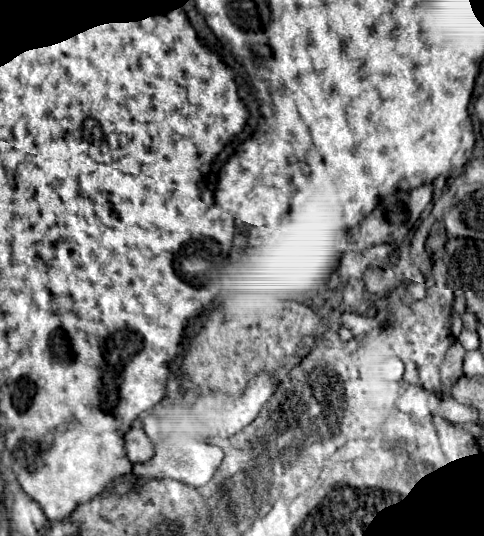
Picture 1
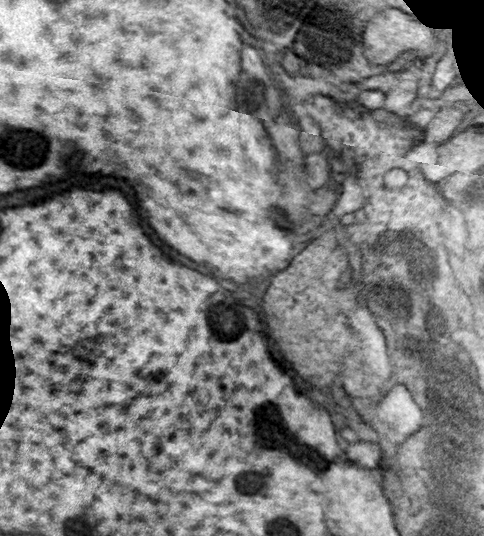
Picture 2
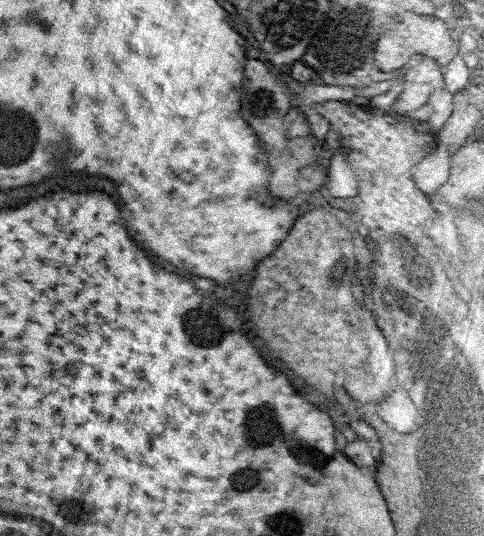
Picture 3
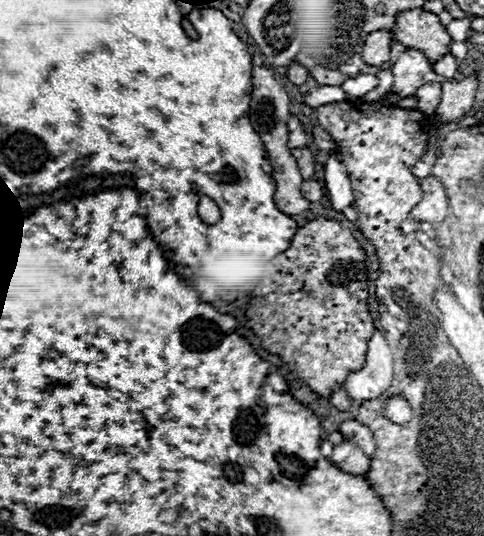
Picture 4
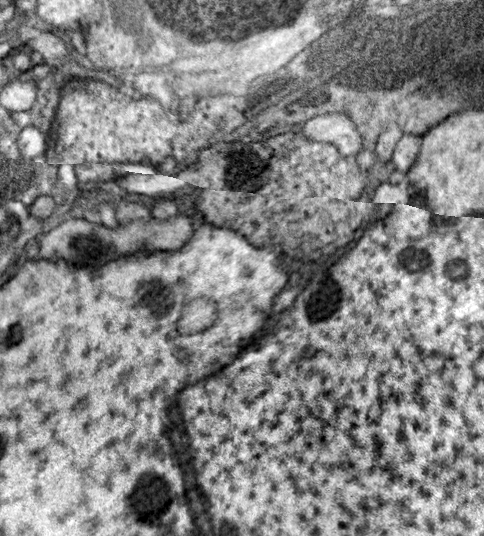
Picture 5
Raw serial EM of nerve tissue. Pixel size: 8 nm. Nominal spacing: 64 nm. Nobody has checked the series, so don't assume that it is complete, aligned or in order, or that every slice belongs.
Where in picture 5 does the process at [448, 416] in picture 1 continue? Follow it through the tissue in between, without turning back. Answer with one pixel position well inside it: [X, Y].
[54, 51]

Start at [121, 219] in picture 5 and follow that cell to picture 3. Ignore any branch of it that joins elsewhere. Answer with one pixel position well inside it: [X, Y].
[302, 146]

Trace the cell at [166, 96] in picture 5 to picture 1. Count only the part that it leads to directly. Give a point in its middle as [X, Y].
[353, 448]

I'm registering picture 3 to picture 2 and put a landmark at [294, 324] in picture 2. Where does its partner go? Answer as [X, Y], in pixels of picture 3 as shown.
[289, 320]

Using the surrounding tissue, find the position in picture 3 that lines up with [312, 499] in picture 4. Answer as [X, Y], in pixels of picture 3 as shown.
[331, 491]

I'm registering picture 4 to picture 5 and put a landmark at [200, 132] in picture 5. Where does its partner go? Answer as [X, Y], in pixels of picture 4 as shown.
[390, 242]

